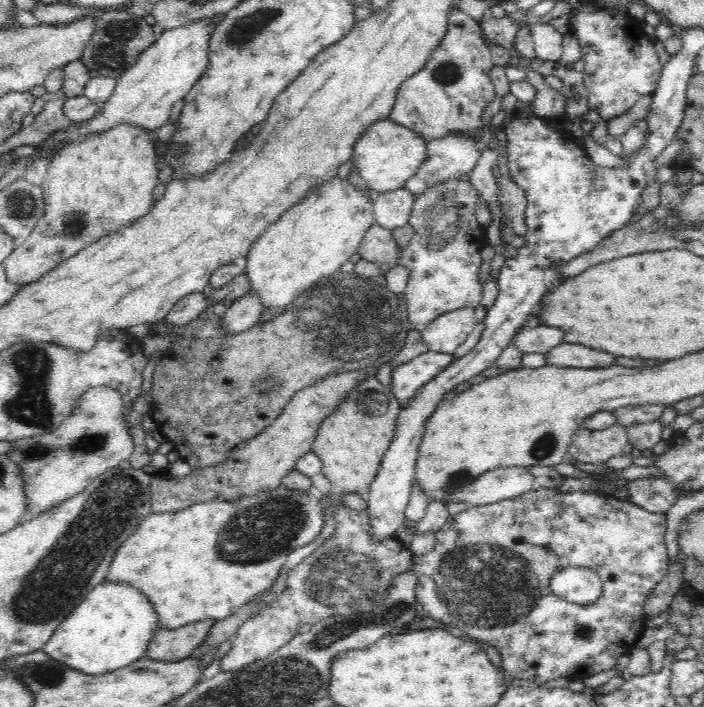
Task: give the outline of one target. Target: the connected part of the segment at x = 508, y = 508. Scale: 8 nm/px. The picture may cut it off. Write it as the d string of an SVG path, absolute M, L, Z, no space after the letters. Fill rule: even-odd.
M535 487L520 496L516 496L516 498L499 500L492 504L468 506L467 510L456 514L456 516L451 516L448 522L436 532L437 542L433 550L413 558L414 564L412 564L411 572L418 577L418 585L415 588L416 603L420 603L422 609L428 613L428 617L437 624L456 626L464 632L463 634L467 634L467 638L480 642L484 647L494 646L497 648L502 658L501 666L512 680L530 680L538 685L557 678L583 681L584 678L590 678L595 674L614 669L617 664L616 660L624 654L630 654L631 650L635 648L637 638L647 628L648 616L646 616L643 607L648 596L653 592L652 589L665 578L669 568L668 550L664 539L666 526L667 516L664 514L648 512L630 501L622 501L610 495L600 495L600 493L588 491L560 493L560 491L556 491L556 488ZM568 566L590 568L598 574L603 585L603 592L595 604L569 604L562 597L552 593L549 587L551 579Z

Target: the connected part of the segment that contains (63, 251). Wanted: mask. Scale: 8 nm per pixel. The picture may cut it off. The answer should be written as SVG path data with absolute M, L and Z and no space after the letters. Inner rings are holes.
M120 124L58 150L50 160L41 186L45 213L25 241L3 262L8 280L15 285L36 282L102 236L147 215L154 204L153 190L160 176L156 166L156 141L152 131Z

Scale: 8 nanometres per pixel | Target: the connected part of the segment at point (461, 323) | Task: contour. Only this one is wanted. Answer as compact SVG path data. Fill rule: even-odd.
M459 308L438 316L421 334L429 350L452 354L477 325L473 308Z

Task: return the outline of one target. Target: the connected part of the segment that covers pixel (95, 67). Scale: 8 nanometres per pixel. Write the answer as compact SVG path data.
M121 10L100 11L96 19L96 28L82 52L82 63L88 70L98 72L104 78L120 79L139 60L144 49L152 46L156 40L152 25L142 17L135 17Z

